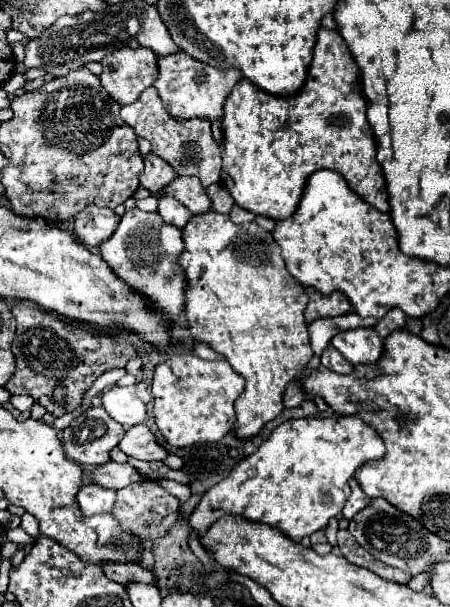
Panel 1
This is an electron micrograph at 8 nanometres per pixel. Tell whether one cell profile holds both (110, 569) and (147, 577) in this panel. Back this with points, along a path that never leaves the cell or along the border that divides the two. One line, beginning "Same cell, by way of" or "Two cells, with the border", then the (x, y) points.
Same cell, by way of (117, 567)

